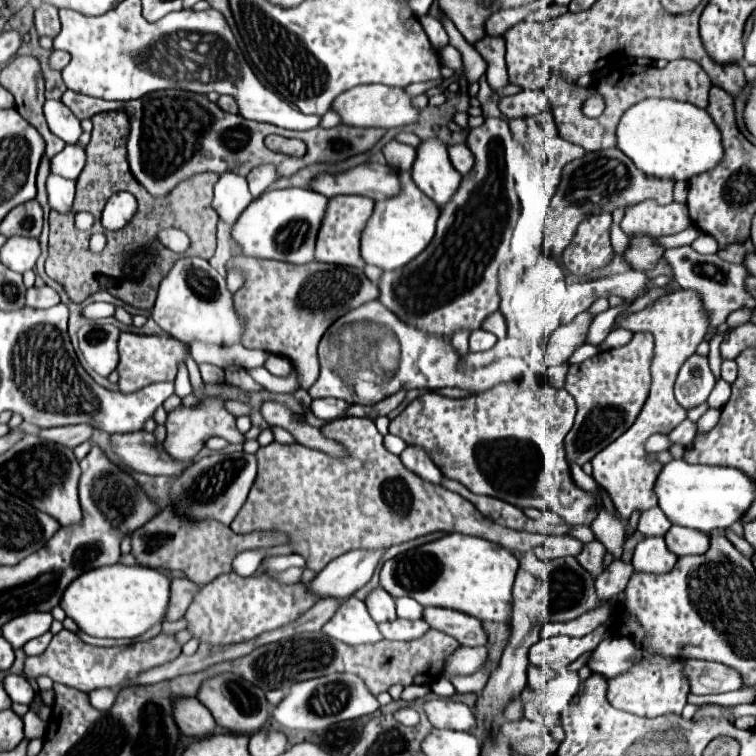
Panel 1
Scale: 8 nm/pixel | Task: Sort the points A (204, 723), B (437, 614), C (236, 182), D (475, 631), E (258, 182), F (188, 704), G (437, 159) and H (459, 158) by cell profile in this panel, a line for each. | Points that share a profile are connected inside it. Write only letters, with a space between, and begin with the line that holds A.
A F
B D
C
E
G
H

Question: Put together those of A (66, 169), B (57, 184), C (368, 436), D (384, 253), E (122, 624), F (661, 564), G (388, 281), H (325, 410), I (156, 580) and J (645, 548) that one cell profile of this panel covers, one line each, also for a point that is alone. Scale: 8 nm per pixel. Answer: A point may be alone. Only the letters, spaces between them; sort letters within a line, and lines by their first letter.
A
B
C
D
E I
F J
G
H

